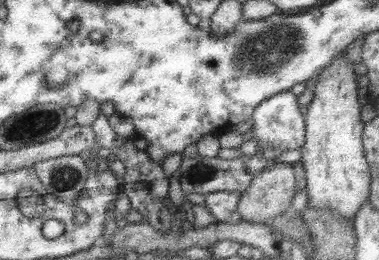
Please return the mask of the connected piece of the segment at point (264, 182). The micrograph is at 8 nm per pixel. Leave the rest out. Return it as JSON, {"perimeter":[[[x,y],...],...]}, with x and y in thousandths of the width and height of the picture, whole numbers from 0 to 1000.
{"perimeter":[[[773,631],[710,635],[673,677],[628,769],[633,846],[707,862],[749,812],[773,808],[770,762],[781,746]]]}

